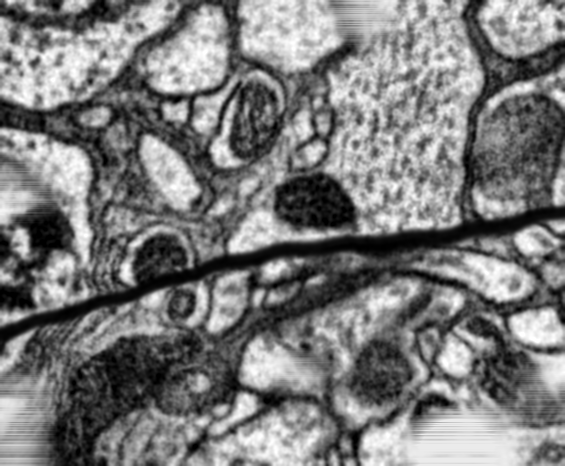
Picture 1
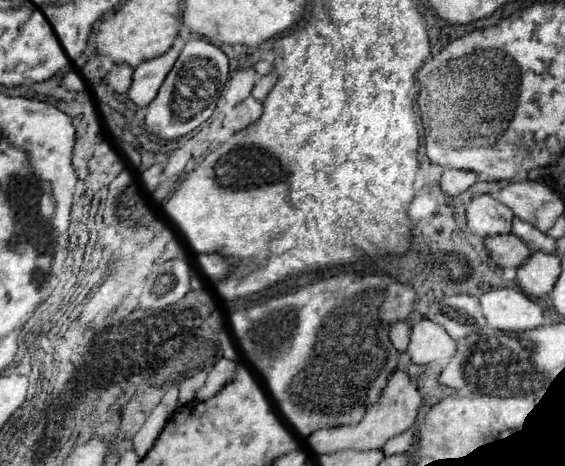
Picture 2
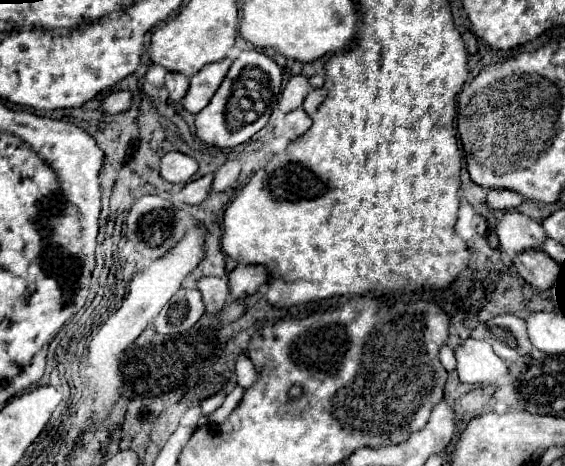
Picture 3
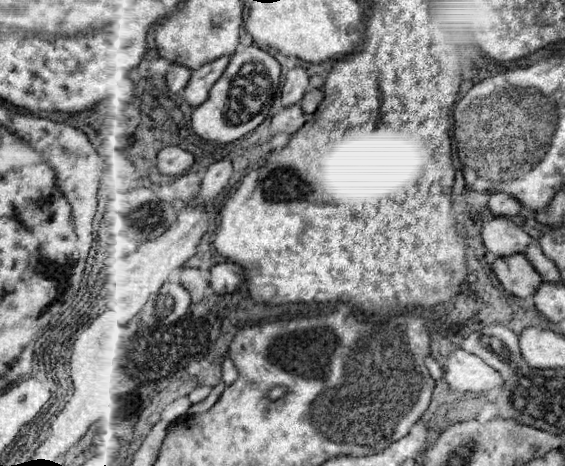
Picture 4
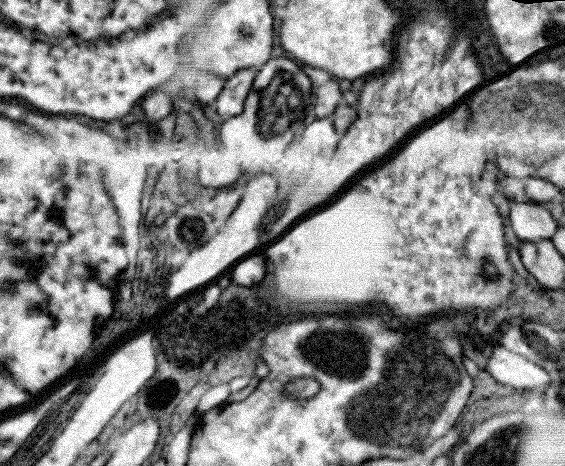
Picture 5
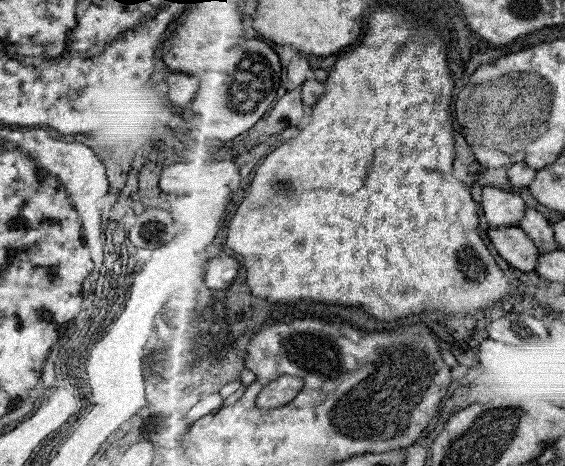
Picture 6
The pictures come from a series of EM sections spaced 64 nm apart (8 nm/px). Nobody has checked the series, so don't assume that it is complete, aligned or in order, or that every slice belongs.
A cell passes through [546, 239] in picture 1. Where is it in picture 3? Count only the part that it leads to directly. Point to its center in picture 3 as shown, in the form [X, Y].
[518, 232]

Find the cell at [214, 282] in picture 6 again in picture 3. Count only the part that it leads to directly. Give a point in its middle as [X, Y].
[245, 281]

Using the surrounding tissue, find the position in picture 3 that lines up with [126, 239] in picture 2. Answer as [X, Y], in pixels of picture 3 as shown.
[145, 264]

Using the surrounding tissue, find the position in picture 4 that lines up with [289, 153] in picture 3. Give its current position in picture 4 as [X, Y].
[285, 152]

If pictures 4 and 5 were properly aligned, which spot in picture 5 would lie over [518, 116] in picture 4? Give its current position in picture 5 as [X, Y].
[537, 109]

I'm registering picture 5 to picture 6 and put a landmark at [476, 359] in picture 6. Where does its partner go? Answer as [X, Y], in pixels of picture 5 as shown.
[494, 371]

